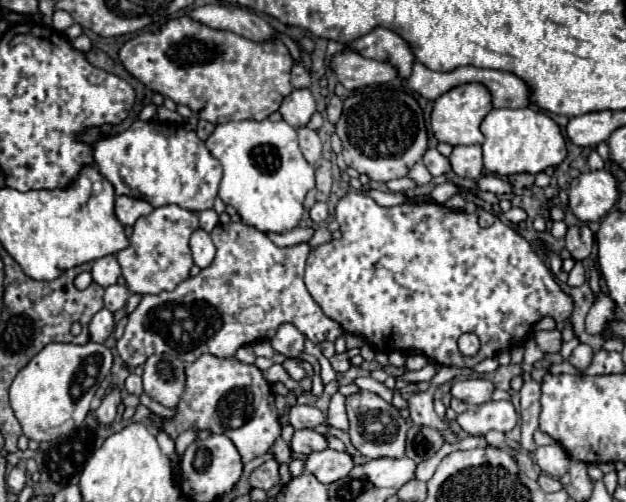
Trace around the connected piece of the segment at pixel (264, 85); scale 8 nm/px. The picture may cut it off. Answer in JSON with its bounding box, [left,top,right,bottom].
[119,16,293,124]

